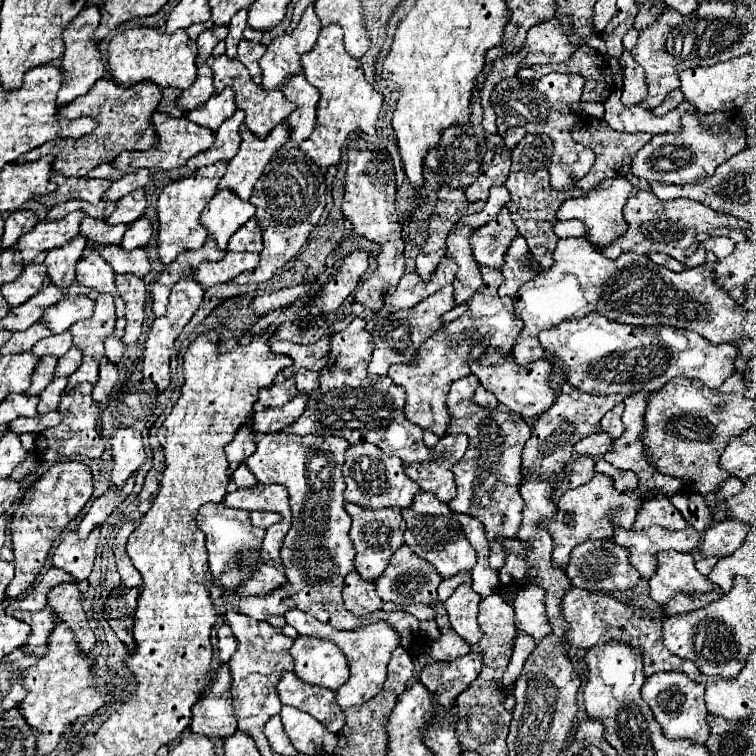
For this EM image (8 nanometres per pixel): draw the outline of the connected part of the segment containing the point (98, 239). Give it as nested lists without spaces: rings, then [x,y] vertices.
[[[85,217],[81,223],[81,235],[97,245],[119,245],[125,229],[125,225],[107,225],[93,217]]]

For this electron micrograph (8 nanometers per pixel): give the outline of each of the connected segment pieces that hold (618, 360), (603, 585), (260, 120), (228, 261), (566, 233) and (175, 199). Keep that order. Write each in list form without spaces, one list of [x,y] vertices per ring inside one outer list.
[[[593,311],[577,321],[563,321],[539,333],[539,341],[547,353],[555,353],[567,365],[567,379],[573,387],[593,393],[637,393],[657,391],[675,377],[699,379],[707,387],[717,389],[735,371],[739,349],[733,343],[711,345],[699,333],[671,329],[663,325],[637,327],[609,321]]]
[[[607,539],[585,541],[573,549],[571,561],[569,561],[565,573],[573,587],[595,591],[595,593],[613,593],[613,591],[633,589],[641,575],[629,565],[627,555],[629,555],[627,549],[615,545],[613,541],[607,541]]]
[[[225,55],[221,57],[209,57],[207,65],[213,71],[213,85],[215,85],[215,93],[221,93],[225,87],[231,87],[235,93],[235,103],[237,109],[245,111],[245,125],[251,133],[255,133],[259,139],[267,137],[267,133],[271,133],[271,129],[275,125],[279,125],[281,121],[285,121],[293,111],[295,105],[289,103],[281,91],[265,91],[261,89],[261,85],[255,85],[253,79],[249,77],[249,71],[237,61],[237,59],[229,59]]]
[[[227,251],[221,261],[199,265],[199,269],[195,271],[193,277],[203,289],[209,289],[215,283],[227,283],[233,277],[237,277],[239,273],[255,269],[257,263],[259,263],[257,253],[233,253],[233,251]]]
[[[557,221],[555,223],[555,229],[557,237],[565,239],[565,237],[587,237],[587,231],[585,231],[585,225],[581,221]]]
[[[213,163],[213,165],[201,167],[191,177],[169,183],[161,191],[159,201],[157,201],[157,219],[159,219],[157,253],[159,253],[159,259],[163,261],[163,265],[173,263],[179,257],[179,253],[183,253],[183,251],[189,251],[189,249],[195,251],[195,249],[203,247],[203,243],[207,239],[207,231],[199,223],[199,217],[201,217],[201,211],[205,209],[205,205],[215,195],[217,183],[223,177],[225,169],[227,169],[227,163]]]

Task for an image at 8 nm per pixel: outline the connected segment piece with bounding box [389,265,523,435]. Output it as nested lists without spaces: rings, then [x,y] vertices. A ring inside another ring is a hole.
[[[479,265],[479,271],[483,275],[483,285],[481,289],[471,297],[467,303],[469,309],[463,313],[459,319],[443,325],[433,333],[415,353],[415,359],[411,363],[403,365],[391,365],[389,367],[389,377],[395,385],[403,387],[407,391],[407,403],[403,409],[403,415],[419,425],[421,429],[429,429],[437,435],[443,435],[447,431],[449,423],[449,413],[447,413],[447,393],[453,381],[471,375],[469,369],[469,353],[473,343],[477,343],[483,337],[491,337],[491,349],[487,357],[481,361],[487,365],[497,365],[501,361],[501,353],[507,349],[511,351],[519,333],[521,333],[521,321],[513,313],[513,299],[511,297],[499,297],[497,289],[503,283],[503,275],[499,269],[491,269],[487,265]]]

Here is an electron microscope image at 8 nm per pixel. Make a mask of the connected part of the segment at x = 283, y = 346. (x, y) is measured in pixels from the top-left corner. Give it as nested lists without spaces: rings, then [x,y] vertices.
[[[321,337],[313,345],[297,345],[297,343],[277,341],[275,339],[275,341],[269,343],[269,347],[271,347],[273,353],[281,353],[281,355],[287,355],[287,357],[293,359],[293,365],[283,369],[283,375],[289,379],[299,369],[309,369],[309,371],[323,369],[327,365],[327,359],[329,359],[331,339],[329,337]]]

